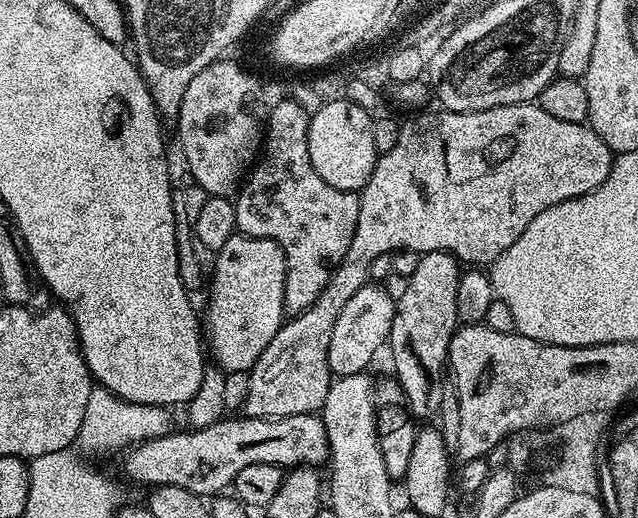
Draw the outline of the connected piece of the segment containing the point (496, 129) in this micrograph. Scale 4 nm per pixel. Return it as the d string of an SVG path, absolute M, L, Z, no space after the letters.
M524 103L521 105L498 105L492 109L482 109L481 111L469 111L468 113L449 113L438 111L439 113L420 112L415 115L412 121L404 120L399 126L397 143L391 150L382 154L375 162L373 175L363 184L359 193L359 210L357 211L357 227L353 231L353 243L349 243L349 251L341 259L341 263L334 272L331 273L329 283L325 291L317 297L308 309L302 309L294 314L290 319L284 320L283 325L273 335L273 340L269 342L269 347L261 351L257 363L250 369L249 395L245 395L241 406L242 416L245 417L288 417L289 415L305 415L306 413L318 414L325 403L325 395L329 395L329 387L333 380L333 374L329 367L329 339L333 339L333 323L337 323L337 315L341 315L341 307L361 291L361 287L368 284L369 267L373 267L373 259L386 253L395 254L399 250L408 249L420 255L429 252L451 253L460 263L467 267L490 267L495 264L497 258L502 253L509 251L517 239L521 239L521 231L541 215L549 207L561 203L565 199L573 199L601 187L605 179L609 179L609 171L613 154L611 148L603 142L601 135L597 135L590 124L587 123L565 123L565 119L556 119L554 115L549 115L537 103Z

